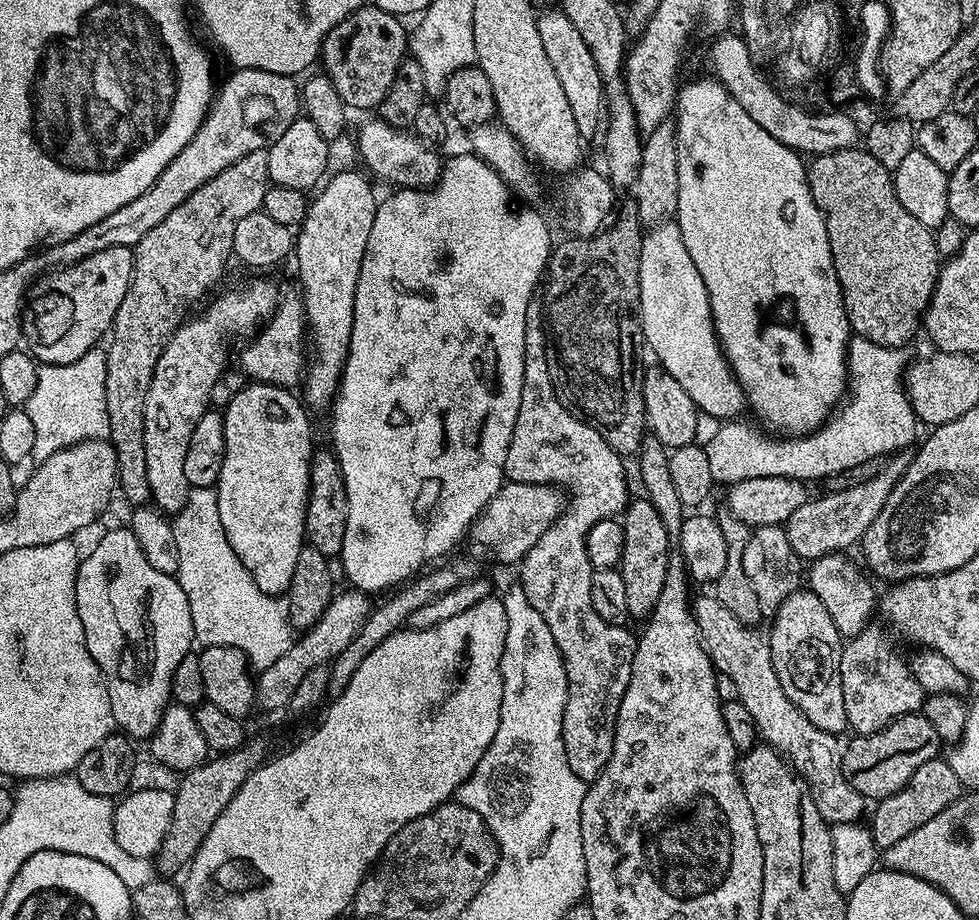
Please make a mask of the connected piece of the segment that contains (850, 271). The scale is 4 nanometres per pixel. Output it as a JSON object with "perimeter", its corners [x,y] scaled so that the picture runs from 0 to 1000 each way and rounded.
{"perimeter":[[[871,159],[851,165],[840,165],[830,174],[834,175],[824,179],[825,201],[827,202],[827,211],[831,215],[836,228],[842,234],[842,240],[844,241],[844,254],[848,259],[848,276],[852,285],[852,293],[856,298],[856,311],[860,315],[860,328],[864,333],[867,358],[873,364],[889,367],[889,372],[897,372],[897,376],[921,378],[931,375],[932,364],[936,360],[938,362],[941,360],[944,339],[948,336],[948,329],[954,320],[954,311],[956,304],[960,301],[962,290],[962,279],[956,266],[953,249],[942,246],[942,241],[938,241],[938,237],[934,237],[934,233],[930,233],[925,228],[925,224],[921,224],[921,220],[917,220],[912,188],[905,180],[901,180],[901,176],[897,176],[897,172],[893,172],[893,167],[889,167],[886,161]]]}

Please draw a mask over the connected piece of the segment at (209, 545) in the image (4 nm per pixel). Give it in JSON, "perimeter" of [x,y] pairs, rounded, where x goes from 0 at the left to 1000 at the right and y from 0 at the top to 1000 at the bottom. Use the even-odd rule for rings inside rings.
{"perimeter":[[[193,529],[190,546],[186,554],[179,558],[175,571],[178,589],[182,592],[182,620],[179,627],[183,630],[186,641],[190,641],[190,654],[194,654],[199,699],[204,702],[235,702],[247,707],[253,712],[254,723],[261,728],[276,724],[276,720],[284,720],[284,715],[288,715],[288,711],[296,707],[300,695],[293,651],[277,648],[259,637],[255,620],[247,615],[243,602],[239,602],[239,593],[235,593],[235,585],[231,585],[231,576],[227,576],[220,530]]]}

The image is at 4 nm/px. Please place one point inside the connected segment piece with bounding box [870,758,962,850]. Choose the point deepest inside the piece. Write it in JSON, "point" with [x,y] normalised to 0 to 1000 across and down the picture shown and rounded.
{"point":[953,854]}

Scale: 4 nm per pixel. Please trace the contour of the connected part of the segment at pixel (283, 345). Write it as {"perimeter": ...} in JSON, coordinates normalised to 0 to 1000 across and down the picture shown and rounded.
{"perimeter":[[[294,322],[291,326],[289,323],[283,329],[282,338],[249,376],[243,400],[254,414],[301,423],[309,414],[313,403],[313,349],[307,323]]]}

